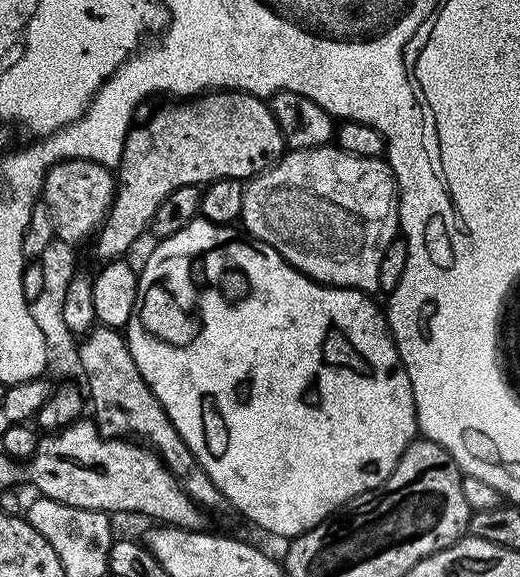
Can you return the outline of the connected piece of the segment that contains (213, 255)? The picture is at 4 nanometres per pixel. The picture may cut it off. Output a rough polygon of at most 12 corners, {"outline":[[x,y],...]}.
{"outline":[[198,218],[131,358],[273,536],[419,432],[370,293]]}

